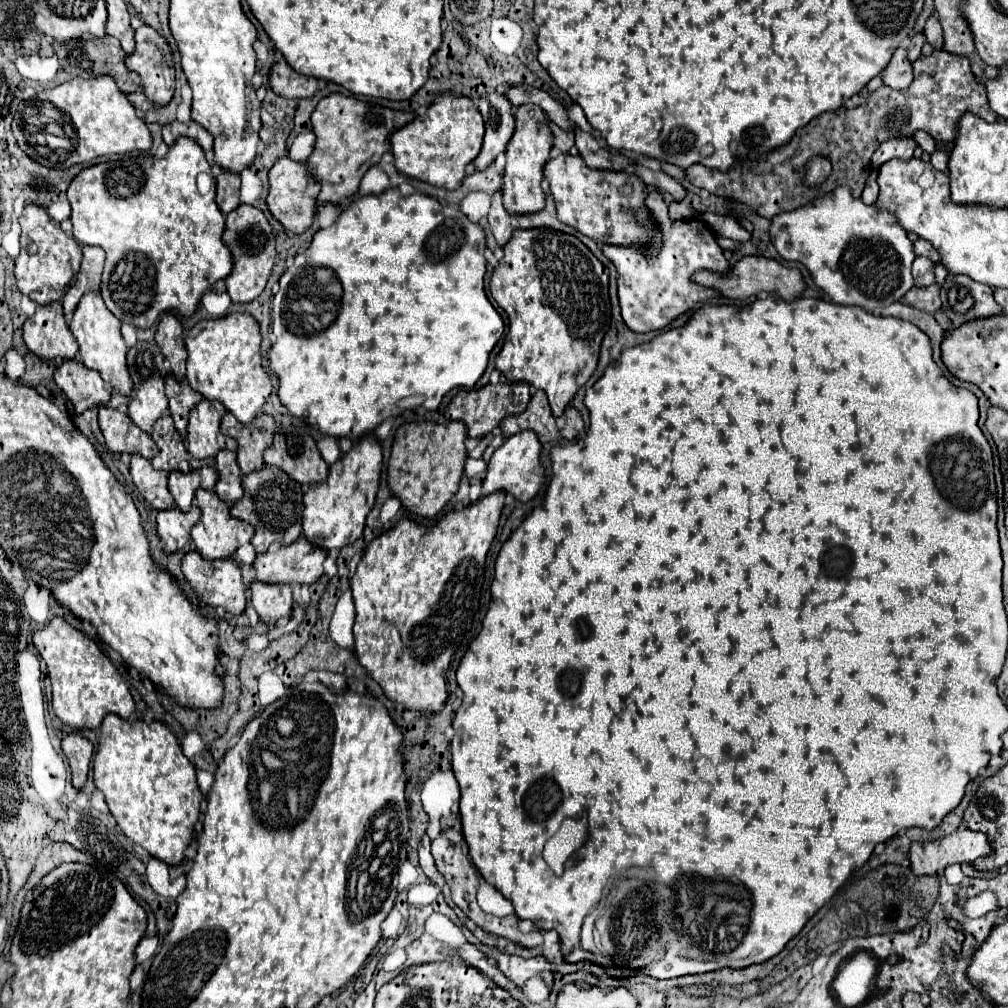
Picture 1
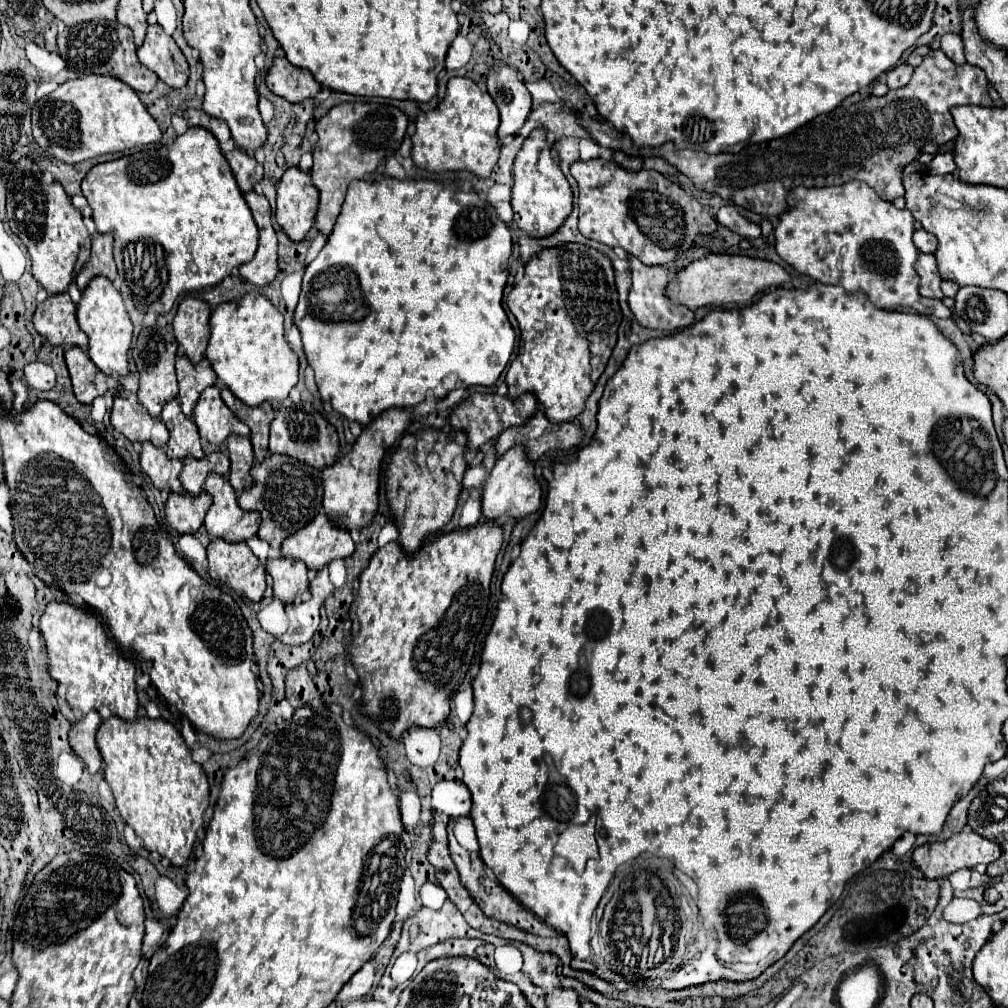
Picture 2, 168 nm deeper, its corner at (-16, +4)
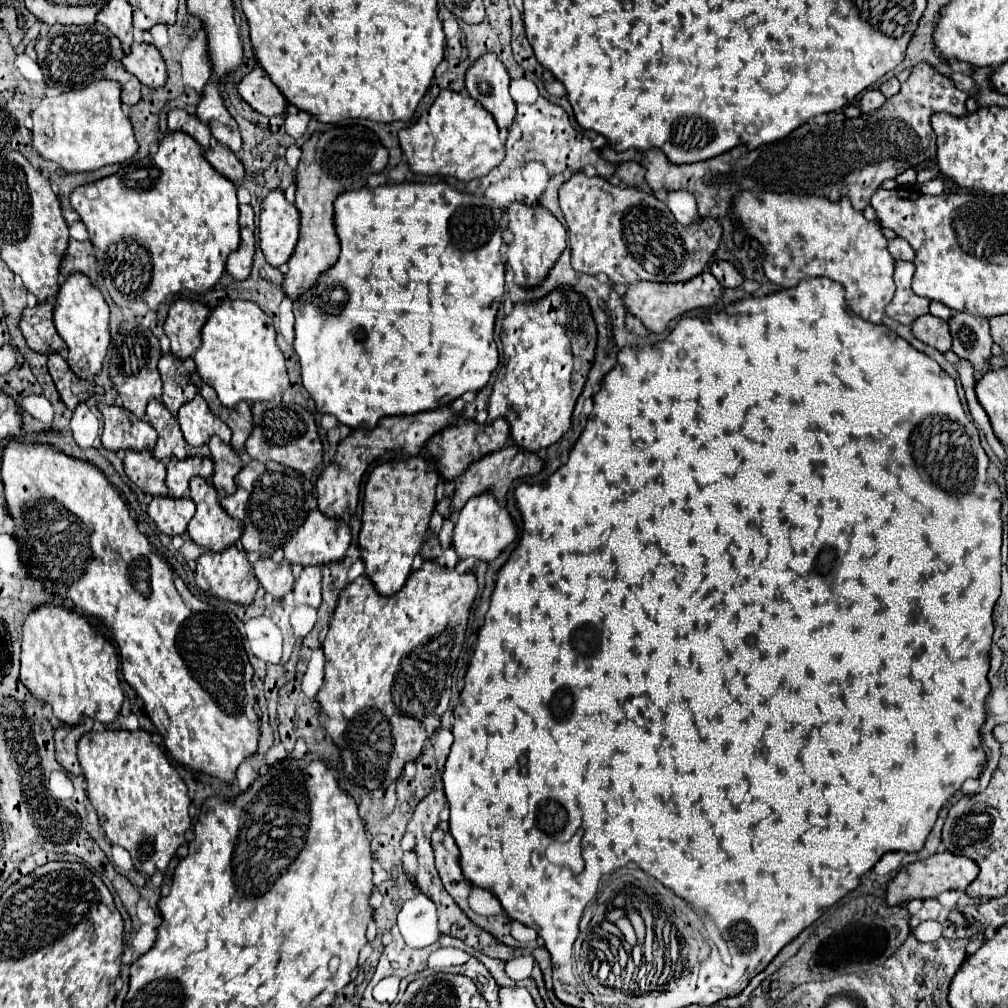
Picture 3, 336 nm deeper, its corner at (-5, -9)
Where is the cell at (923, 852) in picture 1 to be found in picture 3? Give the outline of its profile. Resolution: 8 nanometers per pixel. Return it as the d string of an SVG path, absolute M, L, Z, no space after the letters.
M949 851L945 853L935 853L923 861L915 861L915 863L909 863L905 867L901 867L901 871L887 883L887 905L893 907L893 905L901 905L901 903L907 903L911 899L935 899L939 893L943 891L951 891L951 889L957 889L957 891L965 891L967 885L977 877L977 863L967 859L967 857L957 857Z

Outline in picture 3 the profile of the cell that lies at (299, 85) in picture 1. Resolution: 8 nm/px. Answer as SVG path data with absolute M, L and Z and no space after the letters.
M259 65L241 79L237 91L243 97L243 101L247 101L255 111L267 117L281 115L289 107L281 91L271 83L269 75Z

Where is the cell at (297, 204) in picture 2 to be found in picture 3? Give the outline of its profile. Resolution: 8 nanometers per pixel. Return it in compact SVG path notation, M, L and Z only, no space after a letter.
M271 191L261 203L261 217L259 217L259 247L271 267L281 267L291 257L299 237L299 211L293 203L289 203L283 191Z

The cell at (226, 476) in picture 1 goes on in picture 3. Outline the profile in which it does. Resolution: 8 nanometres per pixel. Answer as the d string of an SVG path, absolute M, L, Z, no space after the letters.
M217 437L209 439L209 451L211 451L213 465L215 465L215 471L213 471L213 477L211 477L213 487L217 489L219 497L233 495L233 491L235 491L235 475L243 467L241 455L237 451L233 451L231 445L223 443Z

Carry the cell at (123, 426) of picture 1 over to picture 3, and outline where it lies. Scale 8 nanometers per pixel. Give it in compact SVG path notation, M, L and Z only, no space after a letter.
M99 403L99 411L105 421L105 429L101 435L101 443L105 449L153 449L157 431L145 419L137 419L131 411L125 411L125 407L117 405Z

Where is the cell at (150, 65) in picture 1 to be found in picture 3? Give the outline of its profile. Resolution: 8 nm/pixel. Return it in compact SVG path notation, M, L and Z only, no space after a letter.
M133 43L131 53L123 57L123 65L141 85L161 87L167 81L167 67L159 51L149 43Z

